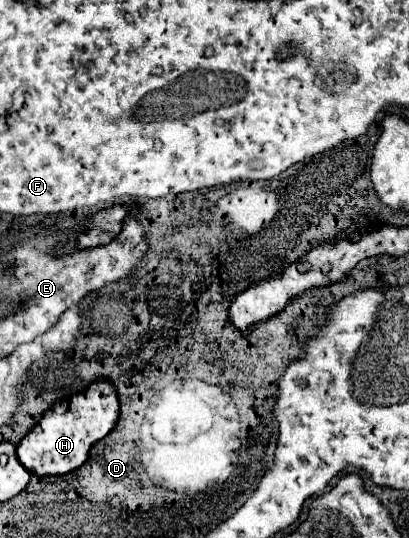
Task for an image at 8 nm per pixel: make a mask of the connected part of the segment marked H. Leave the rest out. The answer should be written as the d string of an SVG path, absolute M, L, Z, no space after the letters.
M105 378L95 380L87 386L87 390L63 400L55 402L37 426L25 434L25 438L17 444L17 456L21 464L37 476L55 476L55 474L67 474L77 470L89 456L91 446L105 438L117 424L119 418L119 400L117 390L113 384Z

